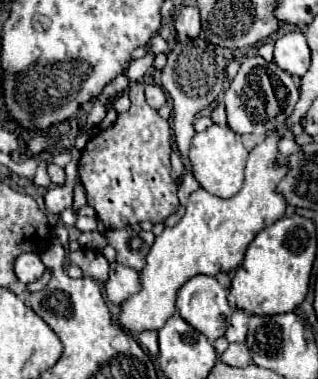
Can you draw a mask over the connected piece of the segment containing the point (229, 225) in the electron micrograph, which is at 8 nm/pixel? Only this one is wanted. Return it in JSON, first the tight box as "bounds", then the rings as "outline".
{"bounds":[119,132,289,330],"outline":[[[271,132],[261,144],[251,150],[243,188],[233,198],[223,200],[203,188],[195,190],[189,196],[183,218],[175,226],[165,228],[163,234],[155,238],[155,244],[151,246],[151,252],[147,256],[147,264],[141,270],[141,292],[121,304],[119,322],[125,330],[159,330],[167,322],[167,318],[173,316],[177,292],[189,278],[197,274],[217,276],[219,272],[237,270],[253,238],[285,214],[287,202],[283,194],[277,192],[277,184],[289,172],[289,166],[277,164],[279,140],[279,132]]]}

